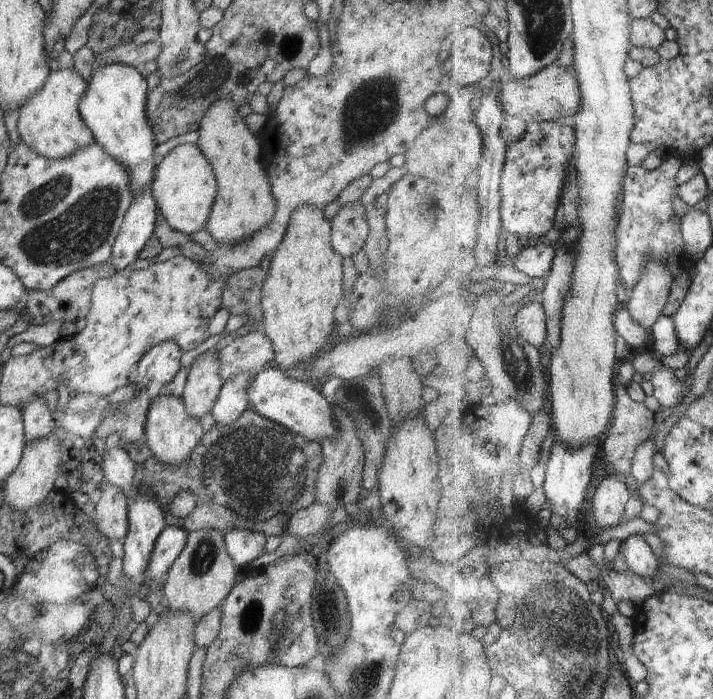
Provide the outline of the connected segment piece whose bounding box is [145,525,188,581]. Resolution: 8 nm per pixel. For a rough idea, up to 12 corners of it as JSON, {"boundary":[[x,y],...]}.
{"boundary":[[167,525],[145,574],[160,581],[185,547],[187,532]]}

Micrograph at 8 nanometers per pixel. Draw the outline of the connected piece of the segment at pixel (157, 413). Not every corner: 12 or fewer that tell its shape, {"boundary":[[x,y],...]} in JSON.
{"boundary":[[181,397],[150,400],[145,442],[184,466],[202,435]]}

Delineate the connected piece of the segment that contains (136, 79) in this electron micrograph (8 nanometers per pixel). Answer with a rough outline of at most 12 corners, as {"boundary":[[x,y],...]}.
{"boundary":[[133,66],[91,72],[78,110],[95,141],[151,188],[155,135]]}

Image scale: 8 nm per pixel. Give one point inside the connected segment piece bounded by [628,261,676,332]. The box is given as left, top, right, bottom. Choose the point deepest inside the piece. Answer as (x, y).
(648, 300)

